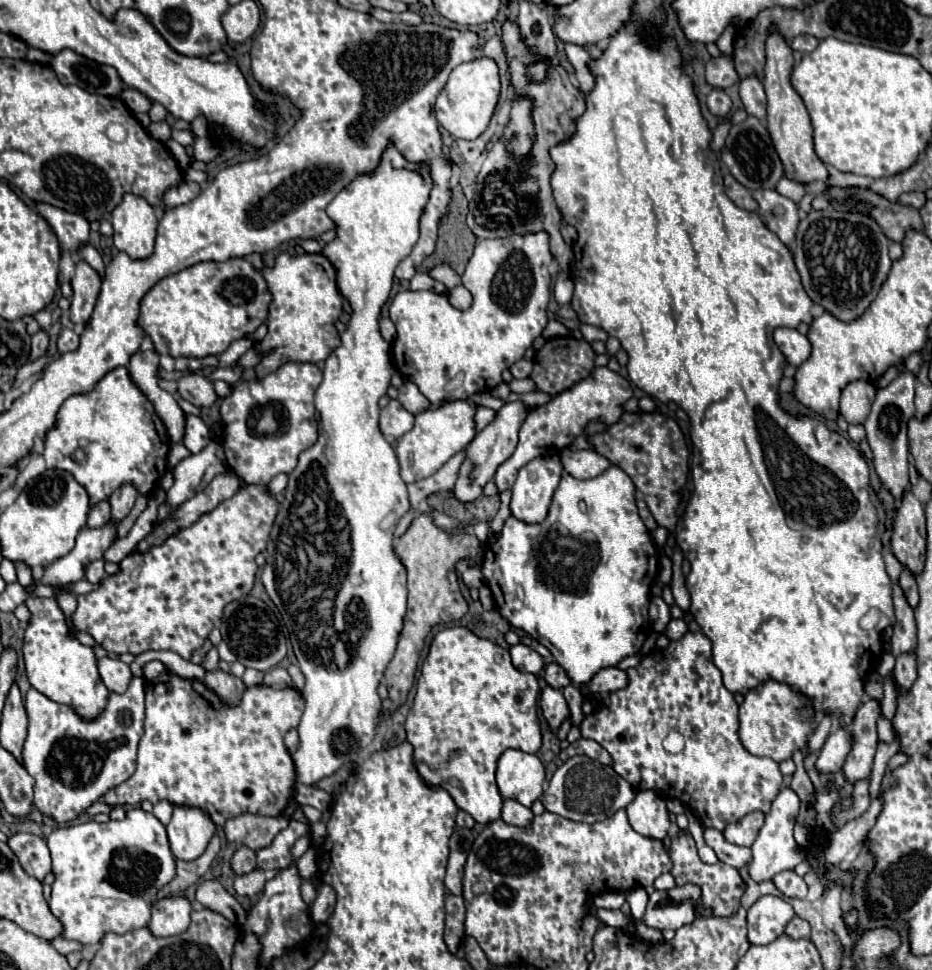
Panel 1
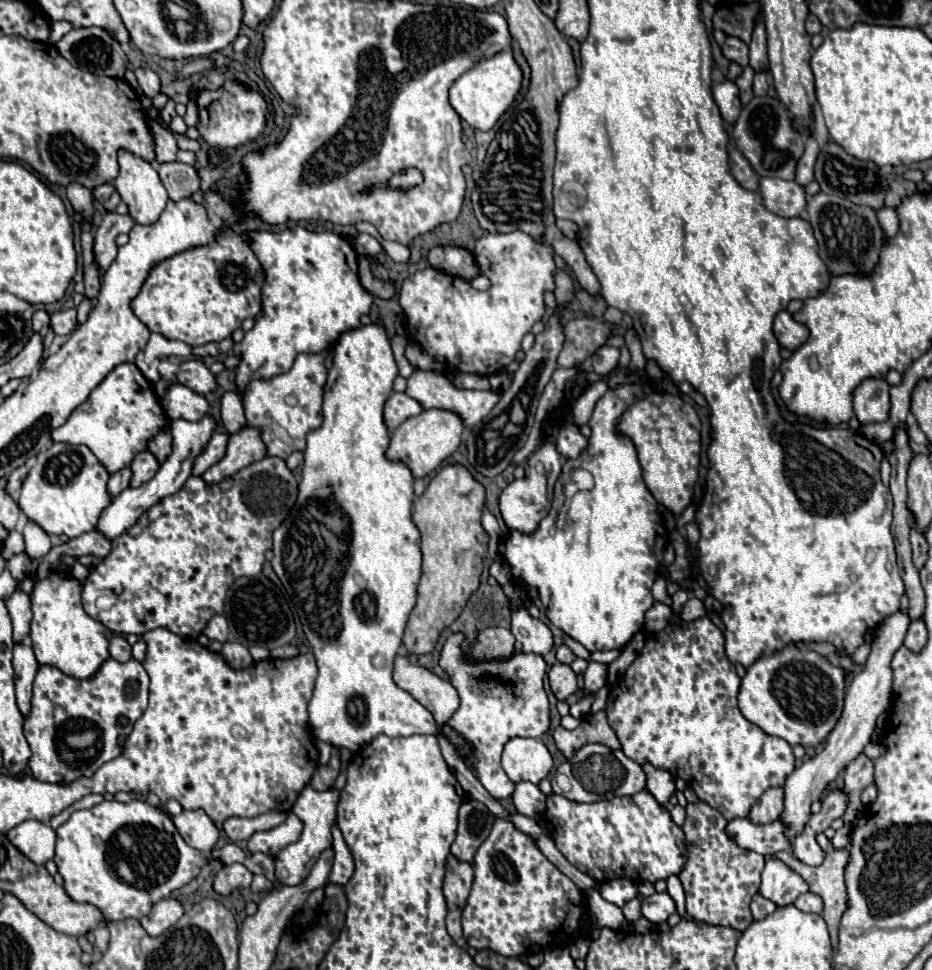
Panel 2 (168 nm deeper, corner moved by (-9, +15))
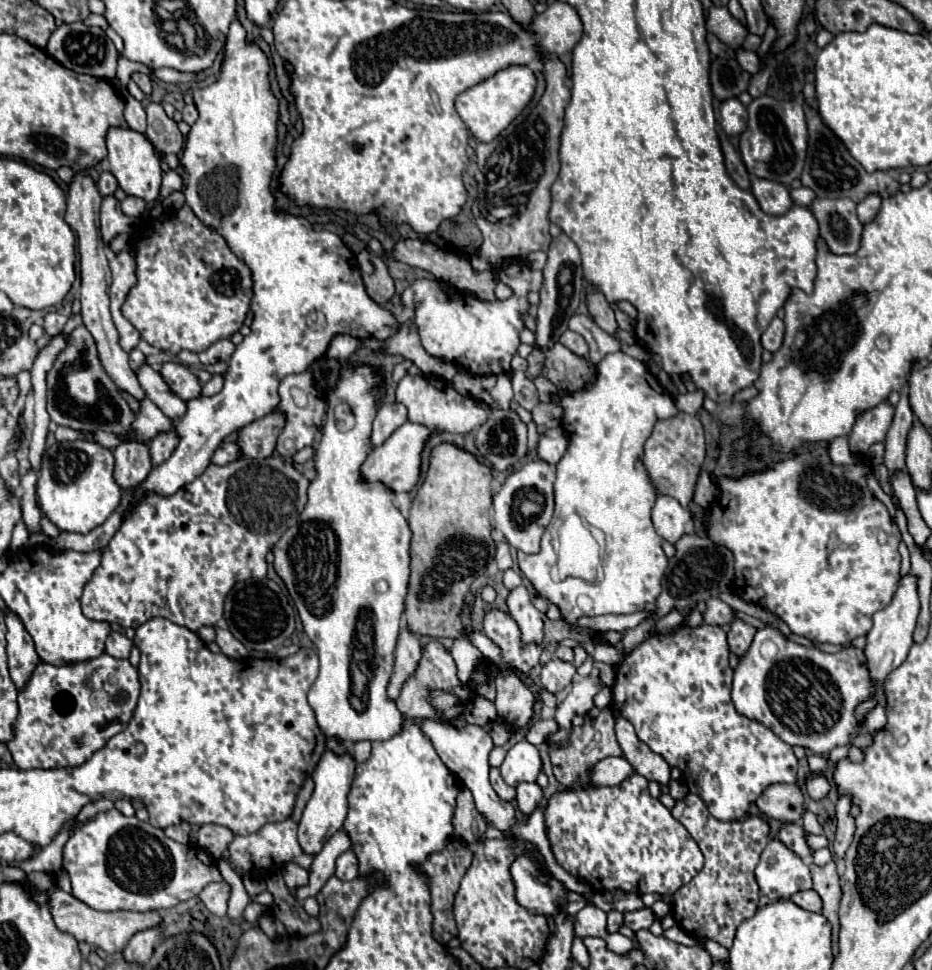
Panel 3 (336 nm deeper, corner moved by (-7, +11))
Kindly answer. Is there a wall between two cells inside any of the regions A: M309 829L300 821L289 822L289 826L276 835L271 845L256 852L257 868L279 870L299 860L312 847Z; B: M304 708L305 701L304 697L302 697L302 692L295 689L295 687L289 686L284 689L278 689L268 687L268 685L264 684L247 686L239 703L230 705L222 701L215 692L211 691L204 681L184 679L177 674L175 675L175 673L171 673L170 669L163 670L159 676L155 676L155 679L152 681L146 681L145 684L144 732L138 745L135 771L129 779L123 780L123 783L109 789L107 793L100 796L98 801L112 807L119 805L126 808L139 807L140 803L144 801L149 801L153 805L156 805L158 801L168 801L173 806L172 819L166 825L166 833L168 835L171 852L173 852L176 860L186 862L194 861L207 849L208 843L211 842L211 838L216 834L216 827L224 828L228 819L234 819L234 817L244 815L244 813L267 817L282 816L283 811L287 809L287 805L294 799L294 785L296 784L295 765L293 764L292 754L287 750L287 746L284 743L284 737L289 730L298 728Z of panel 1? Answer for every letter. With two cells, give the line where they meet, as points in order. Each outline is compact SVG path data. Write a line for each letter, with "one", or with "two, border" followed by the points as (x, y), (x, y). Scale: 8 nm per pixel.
A: two, border (308, 834), (301, 836), (291, 847), (290, 853), (295, 860)
B: two, border (173, 806), (180, 805), (199, 808), (216, 826)

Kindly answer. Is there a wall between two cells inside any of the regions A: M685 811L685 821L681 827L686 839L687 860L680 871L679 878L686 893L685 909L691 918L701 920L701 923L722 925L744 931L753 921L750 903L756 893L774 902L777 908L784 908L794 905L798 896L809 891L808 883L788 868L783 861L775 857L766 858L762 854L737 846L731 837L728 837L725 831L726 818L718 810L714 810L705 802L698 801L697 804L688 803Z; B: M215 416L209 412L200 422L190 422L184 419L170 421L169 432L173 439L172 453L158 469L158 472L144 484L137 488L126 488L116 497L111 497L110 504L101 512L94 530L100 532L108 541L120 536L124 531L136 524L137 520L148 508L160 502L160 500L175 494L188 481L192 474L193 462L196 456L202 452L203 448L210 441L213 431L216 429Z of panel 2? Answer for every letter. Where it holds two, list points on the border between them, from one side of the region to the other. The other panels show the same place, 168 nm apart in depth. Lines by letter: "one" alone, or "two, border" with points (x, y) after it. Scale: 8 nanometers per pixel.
A: two, border (766, 858), (760, 874), (759, 892)
B: one

